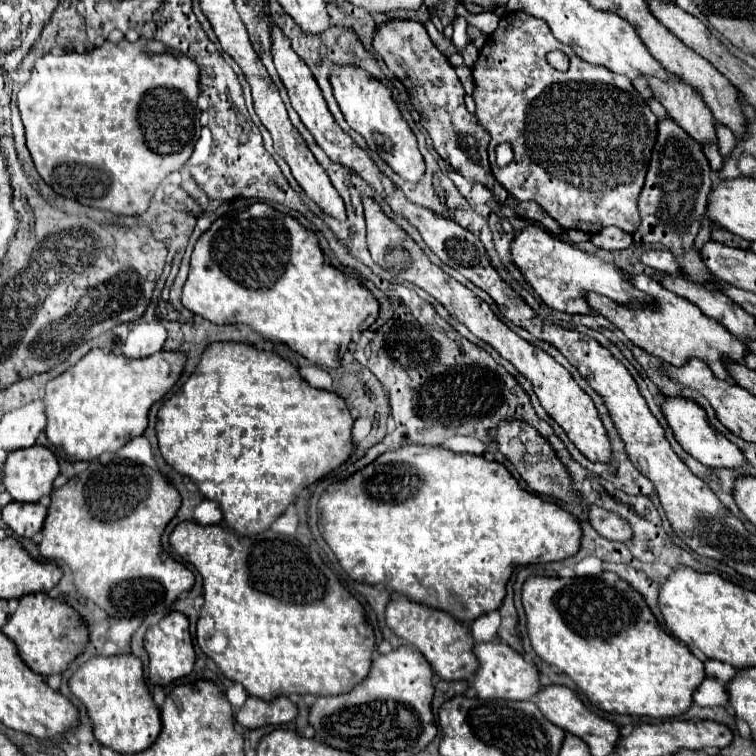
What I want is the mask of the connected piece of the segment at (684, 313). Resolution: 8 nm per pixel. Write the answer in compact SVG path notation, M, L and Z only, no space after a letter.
M637 273L629 275L629 281L637 289L641 289L643 293L653 297L653 303L649 307L629 309L629 307L619 305L619 303L611 301L611 299L607 299L603 295L587 293L585 299L587 299L589 307L595 313L601 313L603 317L607 317L613 325L617 325L631 343L635 343L637 347L641 347L647 353L655 355L657 359L663 359L669 365L677 365L679 367L687 359L697 357L697 359L705 361L719 379L729 379L731 381L731 375L725 369L725 365L713 365L713 363L723 363L723 355L743 363L745 347L743 347L743 343L739 339L735 339L729 331L725 331L725 327L721 327L717 321L713 321L707 315L703 315L697 305L693 305L691 301L667 291L659 281L655 281L655 279L647 277L647 275L637 275Z

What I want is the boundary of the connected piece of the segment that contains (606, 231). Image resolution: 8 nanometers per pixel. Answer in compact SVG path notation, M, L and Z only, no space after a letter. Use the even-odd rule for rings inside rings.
M603 227L599 233L591 235L591 243L595 247L609 249L609 251L627 249L631 245L631 235L625 233L623 229L617 229L617 227Z

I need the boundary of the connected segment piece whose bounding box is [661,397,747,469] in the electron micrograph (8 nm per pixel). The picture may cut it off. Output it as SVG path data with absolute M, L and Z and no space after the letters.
M667 397L661 407L663 407L663 415L665 415L669 427L673 429L677 441L681 443L681 447L683 447L691 457L695 457L699 463L709 465L709 467L713 467L713 469L721 469L721 467L733 469L733 467L747 465L747 459L745 459L743 451L741 451L735 443L731 443L723 433L715 431L715 429L709 425L705 411L703 411L697 403L687 401L687 399Z

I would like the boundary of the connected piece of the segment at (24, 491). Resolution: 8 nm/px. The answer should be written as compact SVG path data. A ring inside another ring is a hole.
M33 445L7 455L1 485L13 501L37 503L43 495L51 495L51 483L57 475L57 457L49 449Z

